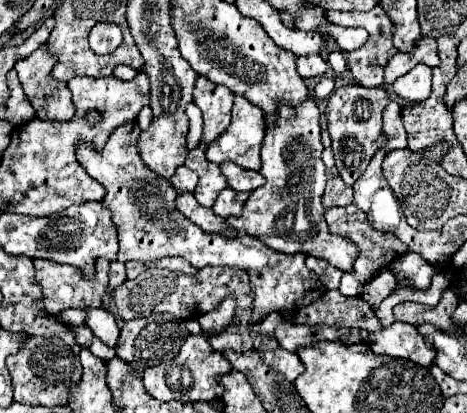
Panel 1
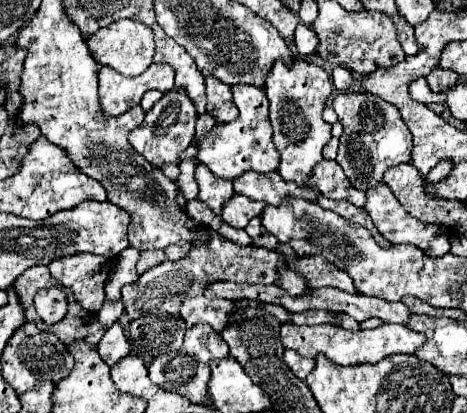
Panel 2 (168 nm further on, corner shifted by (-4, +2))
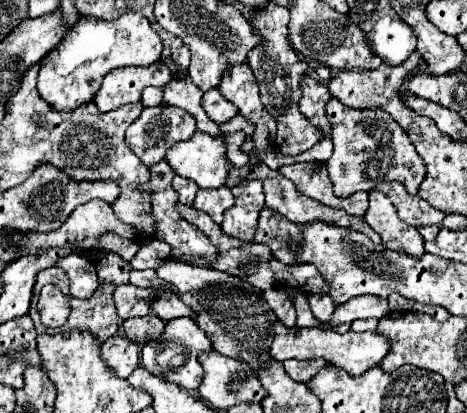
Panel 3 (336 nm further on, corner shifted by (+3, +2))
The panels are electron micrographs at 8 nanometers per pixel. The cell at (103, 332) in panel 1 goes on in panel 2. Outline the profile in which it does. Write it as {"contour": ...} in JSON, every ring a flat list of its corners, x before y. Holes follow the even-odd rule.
{"contour":[[115,322,115,324,105,332,105,336,101,338,101,344,97,346,97,352,99,352,99,356,101,356,109,366,113,366,119,358,131,354,131,344,129,344,129,340,125,338,125,332,123,332,121,322]]}

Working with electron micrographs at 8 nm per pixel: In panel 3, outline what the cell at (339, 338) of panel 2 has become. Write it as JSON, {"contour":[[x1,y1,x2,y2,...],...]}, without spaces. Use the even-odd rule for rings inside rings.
{"contour":[[278,320,274,322,274,342,270,348,270,354,274,360,312,360,312,358,324,358,328,364,344,368,348,374,352,376,360,376,366,370,374,368,380,364,380,360,388,354,388,338,384,338,378,332,346,332,346,334,338,334,332,330,322,330,322,328,286,328,284,324,280,324]]}

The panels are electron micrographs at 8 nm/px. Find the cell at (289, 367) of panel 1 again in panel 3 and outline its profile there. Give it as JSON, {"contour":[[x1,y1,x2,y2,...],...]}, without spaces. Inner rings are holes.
{"contour":[[286,360,284,368,292,380,308,384,316,376,316,372,324,368,324,360]]}

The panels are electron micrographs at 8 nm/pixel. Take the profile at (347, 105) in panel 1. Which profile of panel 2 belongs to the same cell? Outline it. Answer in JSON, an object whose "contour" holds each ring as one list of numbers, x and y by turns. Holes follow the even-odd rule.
{"contour":[[339,92,331,104,343,124,337,162,345,170,345,176,357,190,369,190,381,182,383,172,399,162,411,160,411,132,401,120,397,108,375,94,365,92]]}

